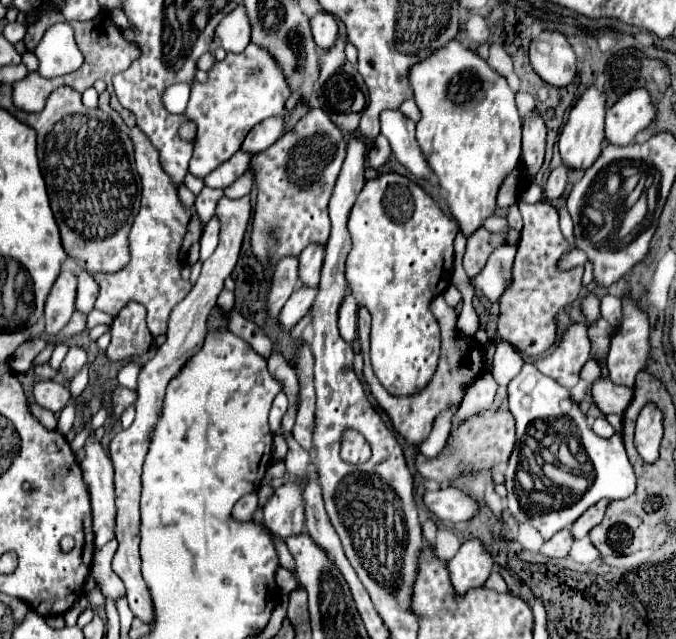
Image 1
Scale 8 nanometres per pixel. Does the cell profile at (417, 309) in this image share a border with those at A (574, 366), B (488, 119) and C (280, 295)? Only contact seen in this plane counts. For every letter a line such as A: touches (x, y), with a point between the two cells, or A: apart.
A: apart
B: touches (457, 224)
C: apart

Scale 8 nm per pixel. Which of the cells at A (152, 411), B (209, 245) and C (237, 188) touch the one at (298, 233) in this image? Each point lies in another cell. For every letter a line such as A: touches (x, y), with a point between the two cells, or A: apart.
A: touches (252, 211)
B: apart
C: touches (253, 177)

